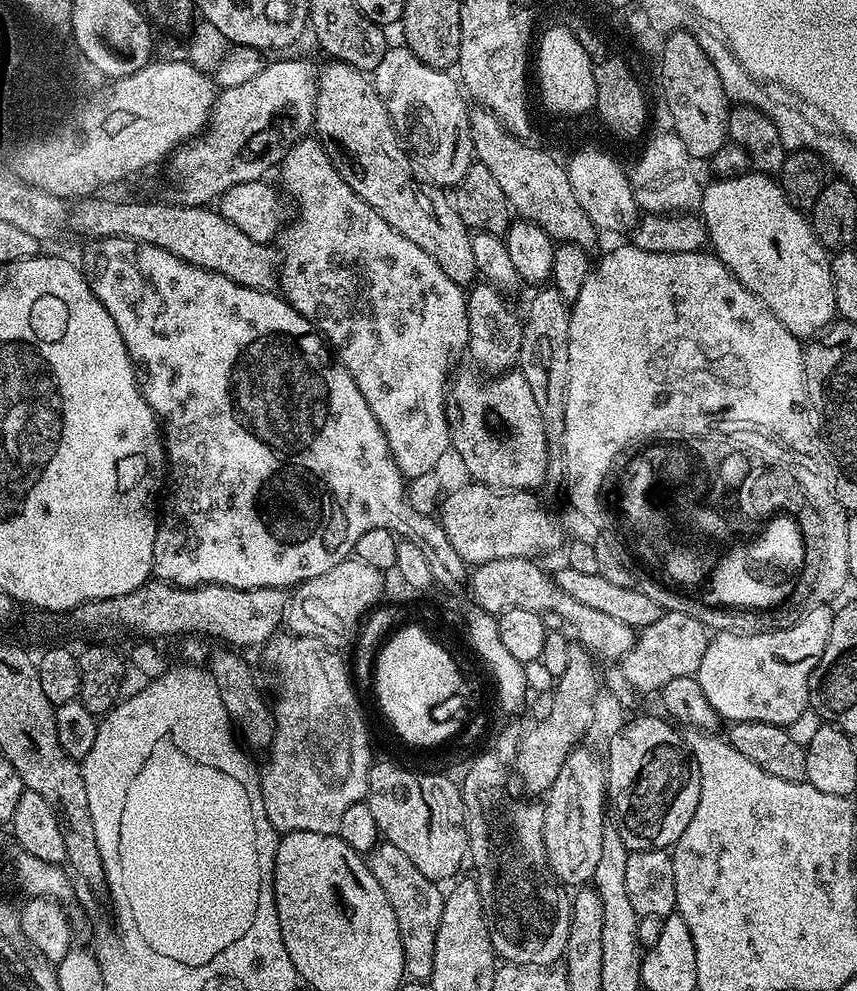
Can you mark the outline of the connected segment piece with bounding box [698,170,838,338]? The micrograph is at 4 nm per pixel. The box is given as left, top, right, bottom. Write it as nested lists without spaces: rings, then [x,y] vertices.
[[[749,170],[745,176],[713,179],[712,184],[703,185],[704,193],[700,199],[699,215],[708,231],[711,251],[723,264],[759,298],[798,338],[815,337],[837,319],[834,302],[834,282],[832,281],[832,262],[829,249],[822,247],[814,234],[809,217],[800,212],[786,198],[779,183],[771,175]]]

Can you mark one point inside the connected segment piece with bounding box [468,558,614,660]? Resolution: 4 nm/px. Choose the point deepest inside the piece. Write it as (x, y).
(509, 583)

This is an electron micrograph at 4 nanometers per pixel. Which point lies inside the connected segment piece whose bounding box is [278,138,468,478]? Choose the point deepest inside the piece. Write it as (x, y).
(397, 321)

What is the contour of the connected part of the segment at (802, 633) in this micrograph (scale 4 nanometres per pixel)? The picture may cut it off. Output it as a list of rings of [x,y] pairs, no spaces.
[[[816,604],[804,611],[808,610],[789,628],[776,628],[773,632],[720,632],[709,639],[695,678],[706,696],[706,702],[714,706],[721,721],[770,722],[787,726],[809,707],[808,679],[822,650],[826,650],[834,612],[828,604]]]

